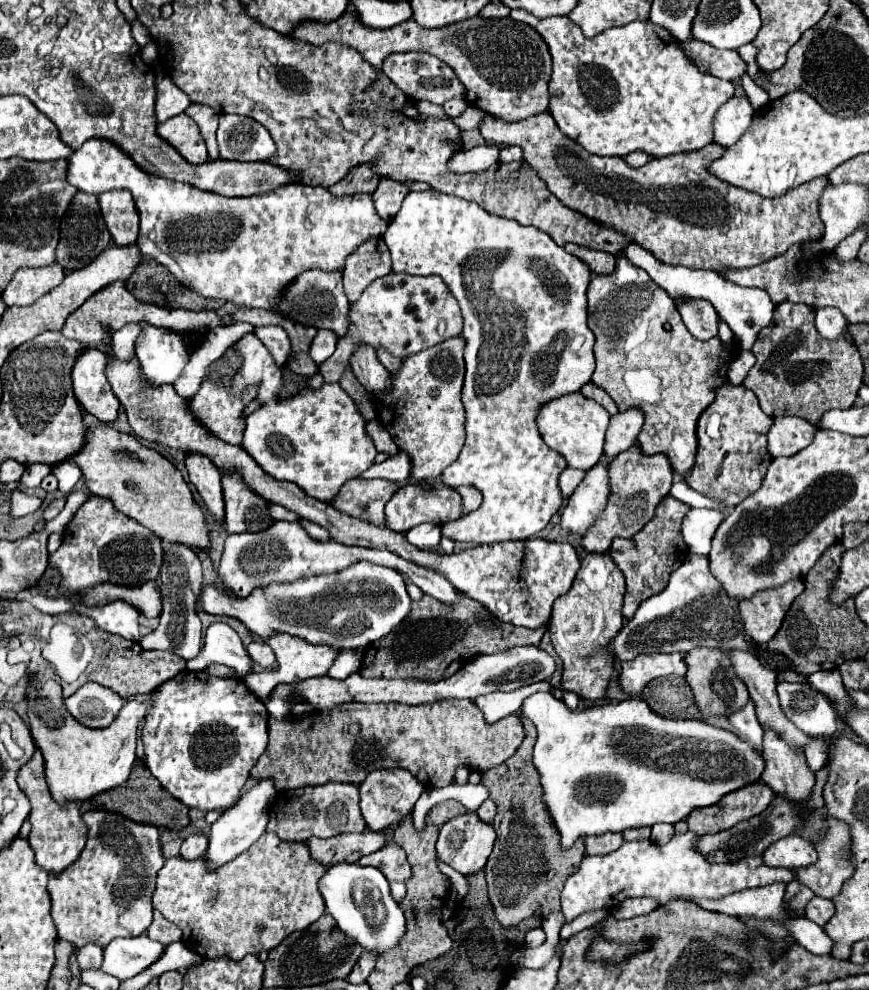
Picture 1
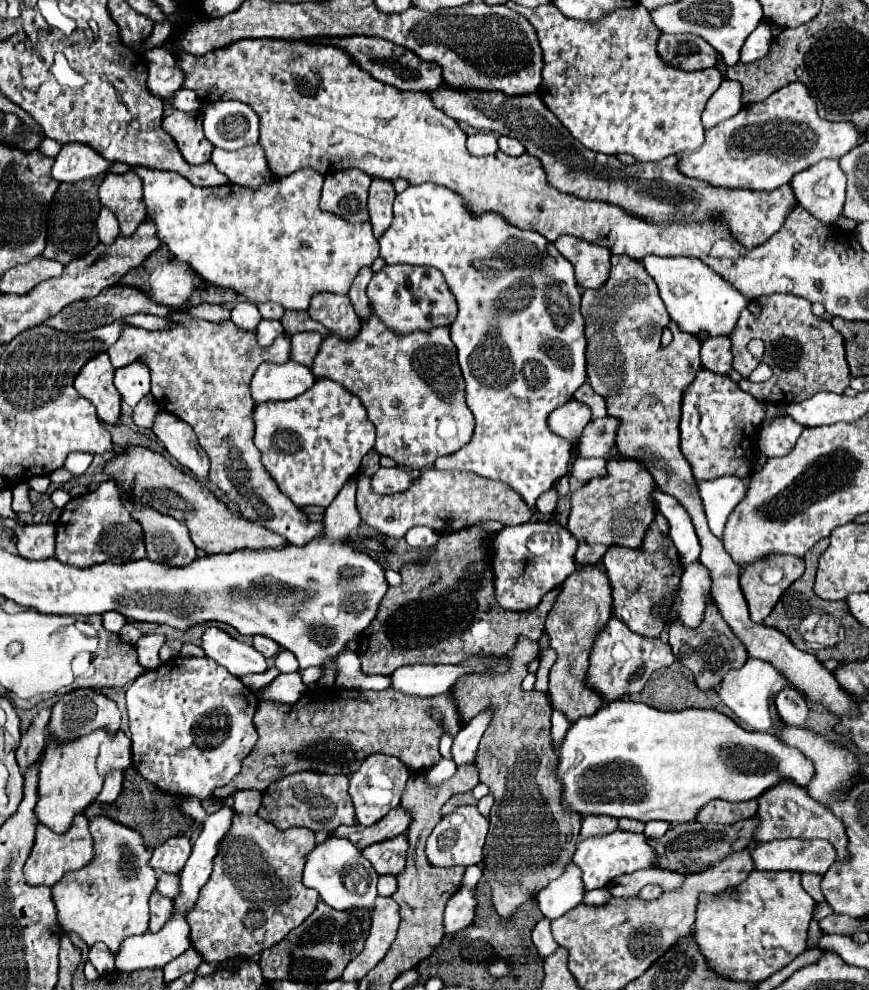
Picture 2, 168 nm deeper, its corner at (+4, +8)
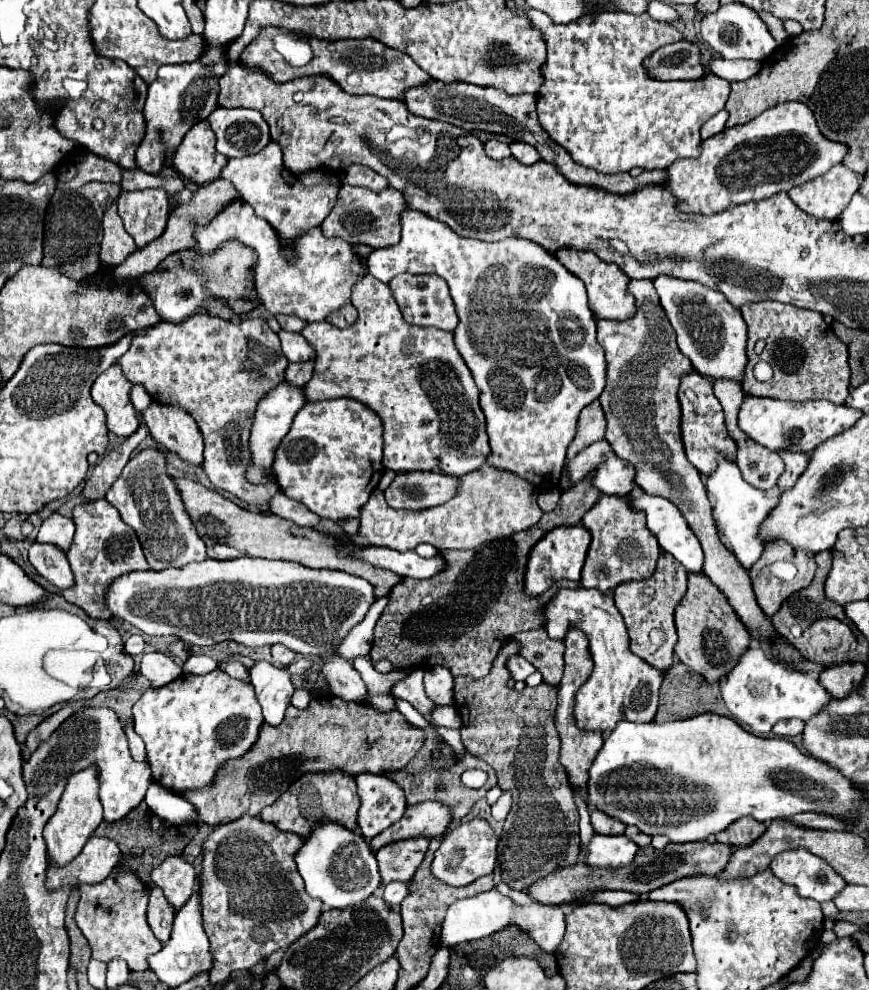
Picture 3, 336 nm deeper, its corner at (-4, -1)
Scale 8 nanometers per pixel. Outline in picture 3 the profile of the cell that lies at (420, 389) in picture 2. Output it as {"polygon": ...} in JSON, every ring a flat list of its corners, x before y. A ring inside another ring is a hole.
{"polygon":[[366,276,362,282,358,282,358,286,354,286,352,304,358,310,356,326,340,330,328,322,314,322,306,324,306,328,300,332,316,350,314,376,304,386,308,402,346,396,374,410,384,428,382,464,394,472,442,470,450,476,462,476,480,468,490,452,484,414,478,406,478,388,472,374,454,346,454,334,438,328,410,326,402,318,388,284,376,280,374,276]]}

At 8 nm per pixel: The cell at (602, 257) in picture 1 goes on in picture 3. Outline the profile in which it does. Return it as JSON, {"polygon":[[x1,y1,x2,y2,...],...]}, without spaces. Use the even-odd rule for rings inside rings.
{"polygon":[[564,248,556,252,556,258,574,274,578,276,588,290,588,304,590,310,594,312,596,318,610,318,610,320,626,320,634,314,634,298,626,292,626,284,628,278,626,274,622,274,622,270,614,264,602,262,594,252,582,252,582,250,574,250,574,248]]}

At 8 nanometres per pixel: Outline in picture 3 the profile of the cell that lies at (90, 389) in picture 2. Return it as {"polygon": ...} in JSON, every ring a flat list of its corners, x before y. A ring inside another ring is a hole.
{"polygon":[[114,364,96,378,90,392,92,400,106,412,108,430,124,438,134,434,140,424,136,410,130,406,130,386,132,384,124,378,120,366]]}

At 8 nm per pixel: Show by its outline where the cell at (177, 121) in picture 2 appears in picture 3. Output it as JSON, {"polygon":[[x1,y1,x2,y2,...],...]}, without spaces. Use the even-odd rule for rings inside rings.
{"polygon":[[206,120,190,128,172,158,172,166,198,184,216,180,226,162,228,160,214,148,214,132]]}

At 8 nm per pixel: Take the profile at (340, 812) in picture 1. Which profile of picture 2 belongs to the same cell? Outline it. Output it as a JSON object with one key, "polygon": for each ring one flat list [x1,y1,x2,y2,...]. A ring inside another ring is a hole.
{"polygon":[[302,771,274,781,262,793,262,805,258,815,278,829,290,827,308,827,314,833,332,835,340,825,352,825,354,821,354,805,348,793,348,777,346,775,326,775,314,771]]}

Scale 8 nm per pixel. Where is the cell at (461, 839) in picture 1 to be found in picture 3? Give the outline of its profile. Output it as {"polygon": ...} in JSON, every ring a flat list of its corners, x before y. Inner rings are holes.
{"polygon":[[474,818,470,822,464,822,458,828,450,830,444,836,440,848,434,852,432,874,450,886,466,886,480,876,492,874,494,862,496,862,496,844,498,844,498,838,494,836,486,820]]}

